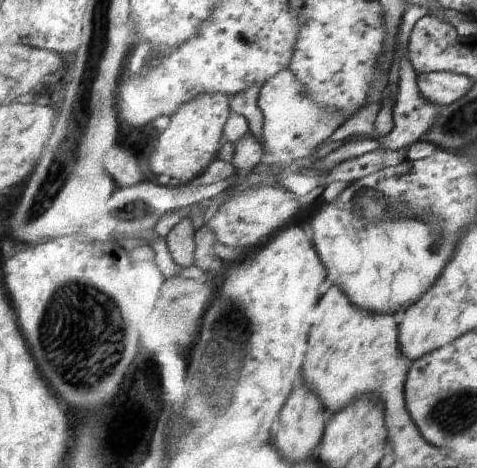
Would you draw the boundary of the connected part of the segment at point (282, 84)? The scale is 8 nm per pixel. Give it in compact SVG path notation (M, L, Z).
M283 69L271 79L266 80L261 87L258 96L258 107L262 112L264 123L262 124L262 133L260 134L260 144L262 146L262 155L260 160L261 167L268 167L271 171L293 167L296 160L311 157L313 148L320 145L345 123L340 113L334 111L325 111L314 104L311 99L306 97L302 84L296 80L294 74L289 69Z

